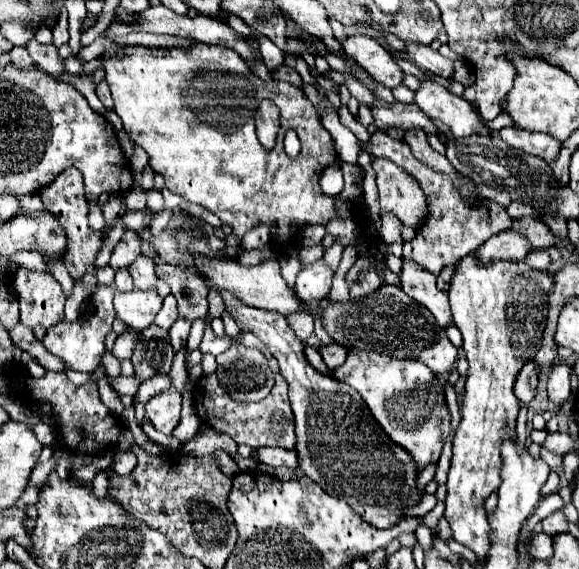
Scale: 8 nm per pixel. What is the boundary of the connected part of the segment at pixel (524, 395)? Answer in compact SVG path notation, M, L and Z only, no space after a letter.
M529 360L519 376L517 376L517 382L515 382L515 396L523 402L531 402L533 396L535 396L535 390L537 390L537 376L539 370L537 370L537 362L535 360Z

